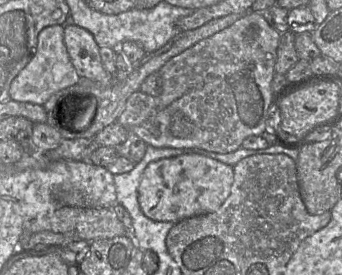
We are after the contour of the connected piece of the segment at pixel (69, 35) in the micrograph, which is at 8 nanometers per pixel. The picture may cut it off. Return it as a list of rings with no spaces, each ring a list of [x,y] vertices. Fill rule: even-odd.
[[[75,24],[64,27],[64,43],[70,60],[81,79],[113,81],[102,65],[99,46],[93,35]]]

